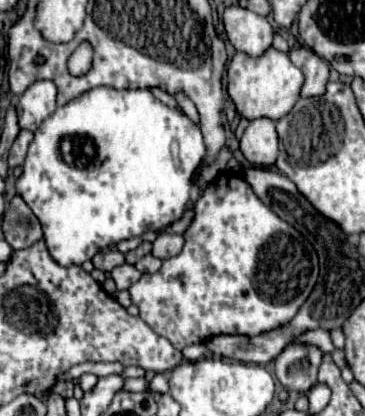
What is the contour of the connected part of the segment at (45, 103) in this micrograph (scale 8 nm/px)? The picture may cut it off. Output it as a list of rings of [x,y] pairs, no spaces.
[[[36,81],[36,85],[30,85],[20,97],[16,111],[20,127],[36,131],[42,121],[56,111],[56,85],[52,81]]]

